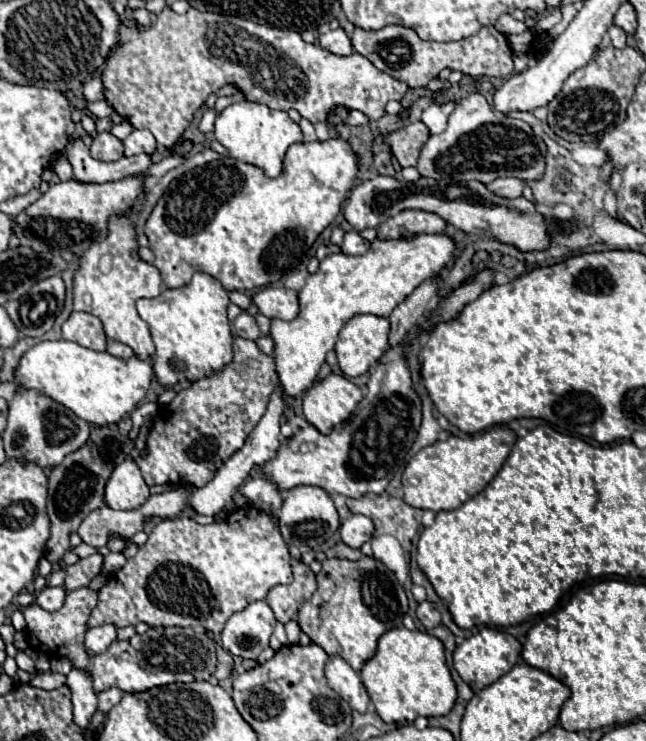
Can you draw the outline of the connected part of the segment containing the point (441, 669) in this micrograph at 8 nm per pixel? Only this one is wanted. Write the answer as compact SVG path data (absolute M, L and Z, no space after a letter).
M390 629L378 639L376 655L366 661L362 673L362 683L368 695L386 723L414 723L416 717L440 717L448 715L454 707L456 687L446 665L444 645L438 637L426 631Z

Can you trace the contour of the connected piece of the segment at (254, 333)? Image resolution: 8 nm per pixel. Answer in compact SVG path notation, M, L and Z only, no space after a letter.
M240 313L234 321L234 333L244 337L244 339L258 339L260 337L260 331L258 331L258 325L256 325L256 319L250 315L250 313Z

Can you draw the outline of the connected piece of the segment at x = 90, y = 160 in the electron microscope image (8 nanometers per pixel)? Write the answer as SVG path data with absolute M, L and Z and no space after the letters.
M72 139L62 155L72 163L74 167L74 179L80 183L108 183L108 181L120 181L128 175L146 171L152 161L150 155L140 153L134 157L122 157L114 163L98 161L90 155L90 149L84 145L82 139Z

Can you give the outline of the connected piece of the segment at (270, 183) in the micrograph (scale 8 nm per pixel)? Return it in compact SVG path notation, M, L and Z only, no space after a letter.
M338 137L324 143L312 141L290 145L284 157L282 175L276 179L266 177L258 167L232 157L222 157L220 161L186 171L170 183L144 225L148 247L154 253L154 267L158 267L164 287L184 287L196 271L212 275L226 291L256 291L278 281L302 263L318 235L340 213L340 205L354 185L356 171L356 155L350 145Z

